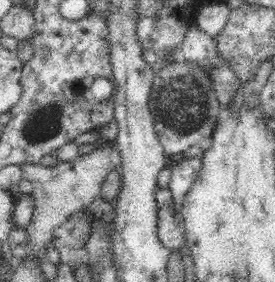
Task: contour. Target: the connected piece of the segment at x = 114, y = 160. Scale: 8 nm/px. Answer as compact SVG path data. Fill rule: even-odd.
M100 139L96 149L89 155L83 155L69 161L69 163L58 163L56 167L45 167L41 164L32 165L25 163L19 165L22 178L31 182L33 187L33 200L35 200L35 211L26 227L29 236L29 247L32 255L46 257L45 247L51 246L54 238L54 229L69 220L75 213L88 207L92 201L100 195L100 187L107 176L120 175L121 154L117 150L116 142Z

